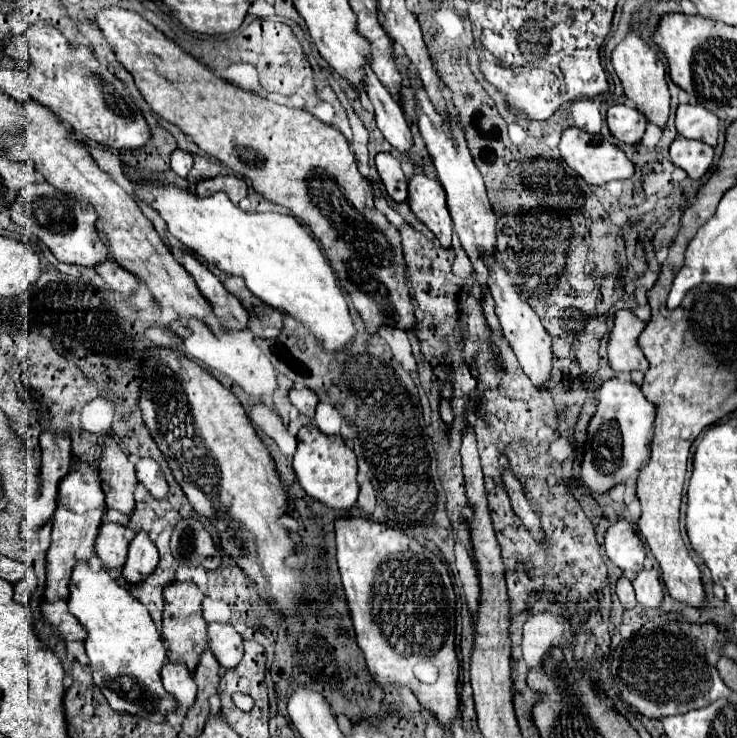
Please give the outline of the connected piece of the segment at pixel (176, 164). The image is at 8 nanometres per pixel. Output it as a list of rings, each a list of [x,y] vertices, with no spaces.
[[[175,149],[171,153],[171,169],[179,175],[179,177],[187,177],[189,171],[193,167],[193,155],[183,151],[183,149]]]

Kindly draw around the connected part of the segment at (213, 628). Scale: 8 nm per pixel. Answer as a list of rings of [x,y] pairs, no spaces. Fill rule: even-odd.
[[[211,623],[207,627],[207,637],[209,637],[209,649],[221,667],[233,669],[241,661],[243,639],[231,625]]]

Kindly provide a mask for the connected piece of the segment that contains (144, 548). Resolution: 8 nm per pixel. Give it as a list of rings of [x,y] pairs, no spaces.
[[[141,531],[135,535],[135,539],[129,545],[129,557],[127,557],[127,563],[123,565],[121,577],[127,585],[141,583],[145,581],[145,577],[149,577],[149,573],[155,571],[157,563],[159,563],[157,547],[149,539],[149,535]]]

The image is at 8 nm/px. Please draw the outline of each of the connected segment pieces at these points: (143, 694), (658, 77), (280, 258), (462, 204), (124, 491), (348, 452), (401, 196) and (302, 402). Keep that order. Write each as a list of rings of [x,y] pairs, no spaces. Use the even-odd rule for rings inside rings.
[[[79,561],[73,571],[69,611],[87,629],[85,649],[91,661],[93,681],[101,687],[109,705],[119,713],[145,717],[145,721],[167,721],[179,705],[161,685],[159,669],[167,659],[167,653],[149,611],[105,569],[93,571],[85,561]]]
[[[641,9],[639,13],[633,15],[633,25],[629,35],[619,43],[619,47],[613,51],[613,67],[623,83],[625,95],[635,101],[637,111],[647,117],[649,123],[655,123],[659,129],[665,129],[667,117],[669,117],[669,91],[667,91],[667,81],[665,81],[665,65],[659,61],[657,51],[649,49],[645,41],[639,37],[639,27],[647,19],[647,9]]]
[[[145,181],[143,187],[147,187],[153,193],[151,207],[165,219],[167,229],[173,237],[177,237],[185,247],[195,251],[199,257],[217,265],[227,275],[241,275],[253,295],[257,295],[261,301],[265,301],[273,309],[281,313],[289,313],[291,317],[307,325],[327,353],[341,351],[355,337],[355,325],[351,321],[343,291],[339,289],[335,271],[331,269],[329,261],[321,253],[319,243],[307,233],[307,229],[293,215],[247,213],[247,211],[241,211],[237,205],[233,205],[229,197],[225,197],[225,193],[199,197],[195,193],[183,191],[173,185],[157,187],[151,181]]]
[[[411,79],[411,87],[415,89],[417,103],[419,103],[419,129],[421,129],[421,135],[425,139],[425,145],[427,145],[429,155],[433,159],[433,165],[437,169],[437,177],[439,177],[445,193],[447,193],[447,207],[449,207],[451,219],[455,223],[455,233],[459,237],[459,243],[461,243],[463,251],[467,253],[467,257],[471,259],[471,263],[475,267],[479,297],[483,297],[487,293],[487,277],[489,277],[489,271],[487,271],[487,265],[485,265],[485,253],[493,255],[495,249],[497,249],[497,239],[495,239],[497,221],[495,221],[493,207],[491,207],[491,203],[487,199],[487,193],[485,193],[483,177],[481,177],[479,169],[473,163],[473,157],[467,149],[463,131],[455,123],[451,123],[451,127],[445,127],[443,115],[439,115],[435,111],[433,103],[429,101],[429,97],[427,97],[427,93],[425,93],[419,79]]]
[[[103,437],[103,457],[99,461],[99,477],[107,501],[107,509],[131,515],[135,509],[133,491],[137,487],[135,469],[119,447],[117,439]]]
[[[307,423],[297,433],[297,451],[293,459],[293,469],[301,487],[307,495],[319,499],[333,509],[351,509],[357,501],[357,459],[351,447],[343,441],[341,435],[325,435],[315,425]]]
[[[377,153],[375,165],[379,171],[379,177],[389,193],[389,197],[397,203],[407,199],[407,177],[401,171],[401,163],[393,153]]]
[[[301,387],[301,389],[291,389],[289,391],[289,399],[291,403],[299,409],[299,413],[307,415],[309,419],[315,417],[315,407],[317,407],[317,395],[307,389],[307,387]]]

